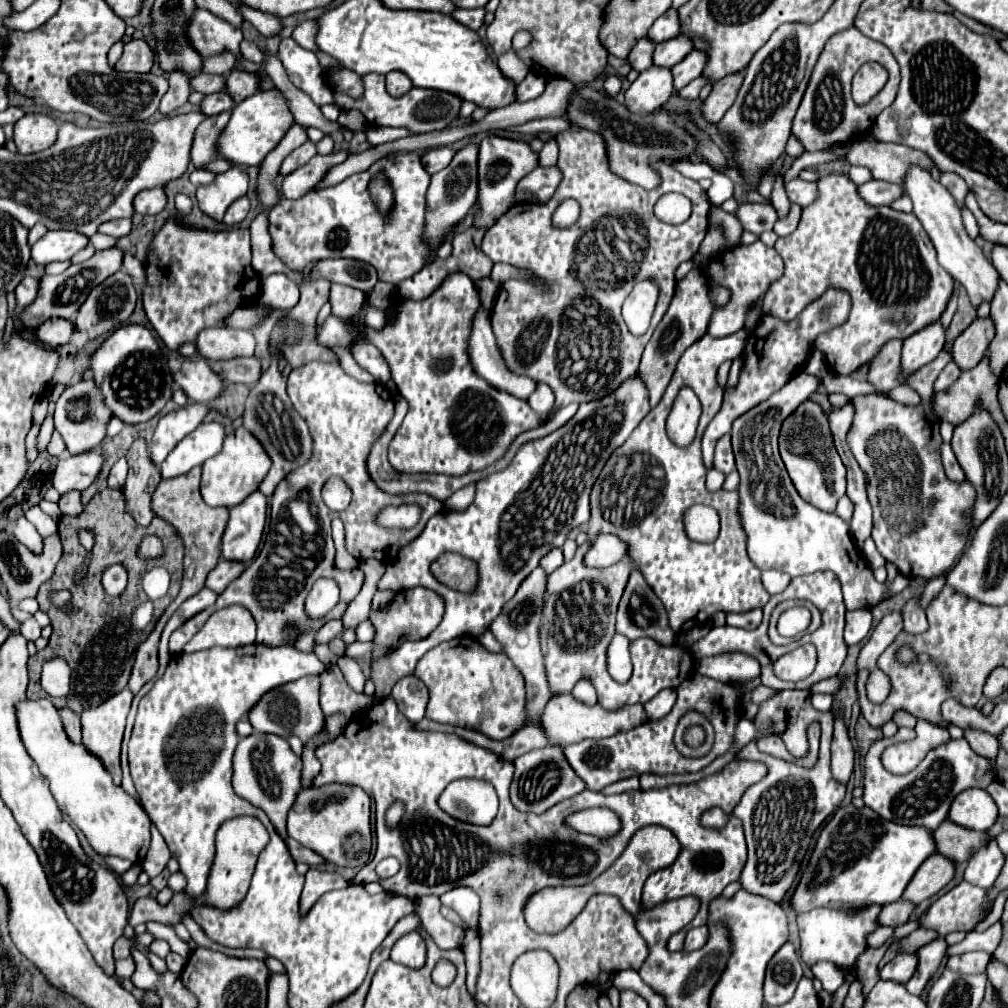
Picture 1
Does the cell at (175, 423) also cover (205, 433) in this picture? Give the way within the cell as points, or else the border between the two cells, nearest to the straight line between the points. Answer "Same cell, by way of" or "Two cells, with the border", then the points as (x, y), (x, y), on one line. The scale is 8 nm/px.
Two cells, with the border (159, 467), (164, 463), (168, 454), (180, 443), (180, 440), (191, 434), (203, 423)

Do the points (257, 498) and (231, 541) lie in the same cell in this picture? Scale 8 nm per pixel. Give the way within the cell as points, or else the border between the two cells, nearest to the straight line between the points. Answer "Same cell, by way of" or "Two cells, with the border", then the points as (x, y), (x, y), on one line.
Same cell, by way of (251, 510), (251, 535)

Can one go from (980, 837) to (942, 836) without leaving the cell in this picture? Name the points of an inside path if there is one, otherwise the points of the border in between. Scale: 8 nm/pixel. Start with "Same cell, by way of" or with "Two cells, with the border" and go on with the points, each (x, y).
Same cell, by way of (961, 832)

